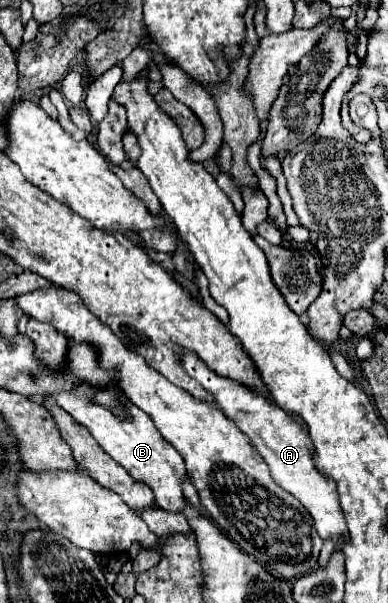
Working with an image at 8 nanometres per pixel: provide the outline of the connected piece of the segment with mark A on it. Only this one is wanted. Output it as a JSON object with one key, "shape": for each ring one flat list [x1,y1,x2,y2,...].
{"shape":[[183,351,183,367,189,377,199,381,217,401,217,407,231,419,235,425,251,437,251,443,261,453,265,463,271,467,271,475,277,485,281,485,287,493,299,499,299,503,311,513,315,521,315,529,323,541,331,541,337,551,341,551,349,543,347,525,337,501,337,491,333,485,333,479,323,475,313,461,313,443,309,437,305,437,305,427,295,417,287,415,283,409,279,409,275,403,267,401,265,397,253,393,245,385,237,385,231,379,225,379,213,371,207,369,207,365,197,359,191,351]]}

